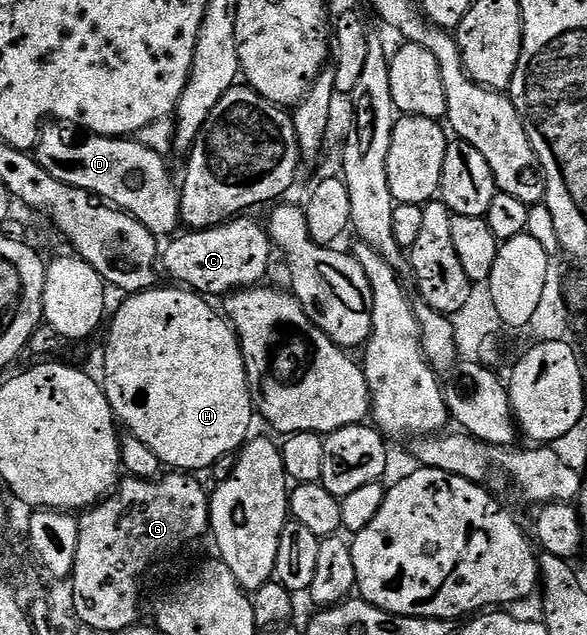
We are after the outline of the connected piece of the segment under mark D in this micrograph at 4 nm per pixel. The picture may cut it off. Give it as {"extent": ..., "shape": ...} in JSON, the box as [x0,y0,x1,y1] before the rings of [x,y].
{"extent":[36,121,182,237],"shape":[[[50,121],[38,135],[36,158],[40,166],[56,177],[56,181],[84,189],[111,207],[128,212],[153,235],[170,237],[179,230],[177,227],[180,227],[182,217],[179,184],[170,176],[170,167],[163,155],[148,149],[137,138],[91,134],[84,137],[80,127]]]}

